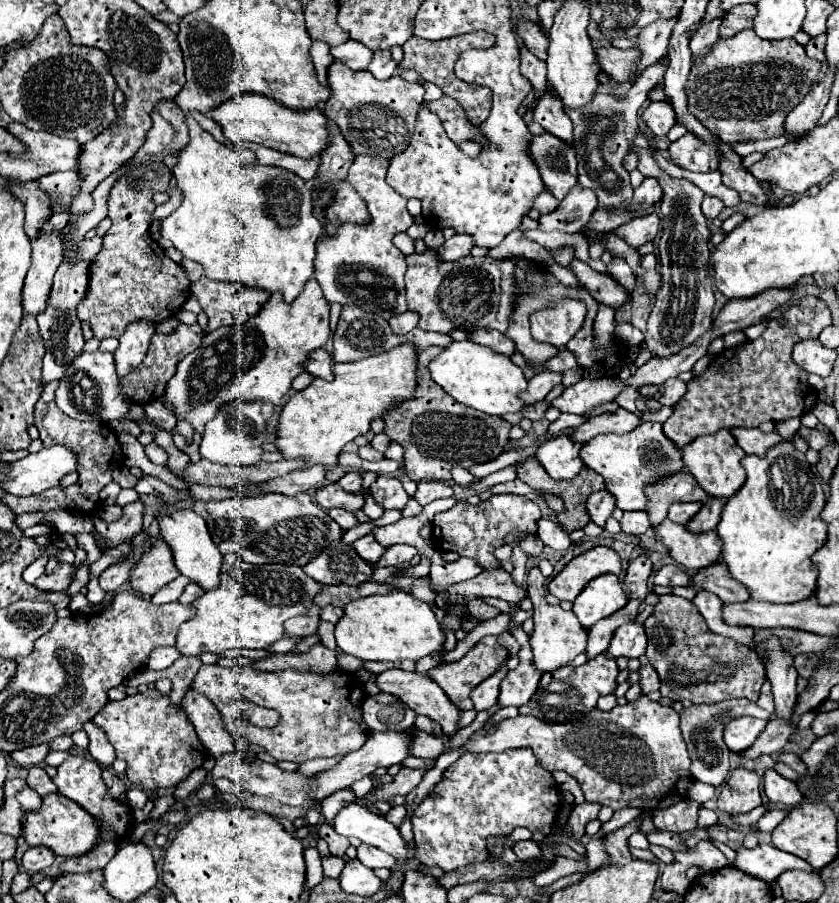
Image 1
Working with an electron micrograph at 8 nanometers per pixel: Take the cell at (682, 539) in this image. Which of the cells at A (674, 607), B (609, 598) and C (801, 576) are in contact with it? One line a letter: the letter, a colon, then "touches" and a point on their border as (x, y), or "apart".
A: apart
B: apart
C: touches (720, 544)

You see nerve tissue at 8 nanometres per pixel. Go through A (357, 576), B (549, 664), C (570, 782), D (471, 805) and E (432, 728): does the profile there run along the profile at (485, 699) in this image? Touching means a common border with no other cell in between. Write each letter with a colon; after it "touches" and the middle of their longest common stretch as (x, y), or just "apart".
A: apart
B: apart
C: apart
D: apart
E: apart

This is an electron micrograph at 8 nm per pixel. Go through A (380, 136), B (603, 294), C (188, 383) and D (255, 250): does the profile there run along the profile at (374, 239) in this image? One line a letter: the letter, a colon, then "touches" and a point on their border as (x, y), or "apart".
A: touches (373, 156)
B: apart
C: touches (321, 289)
D: touches (314, 257)

